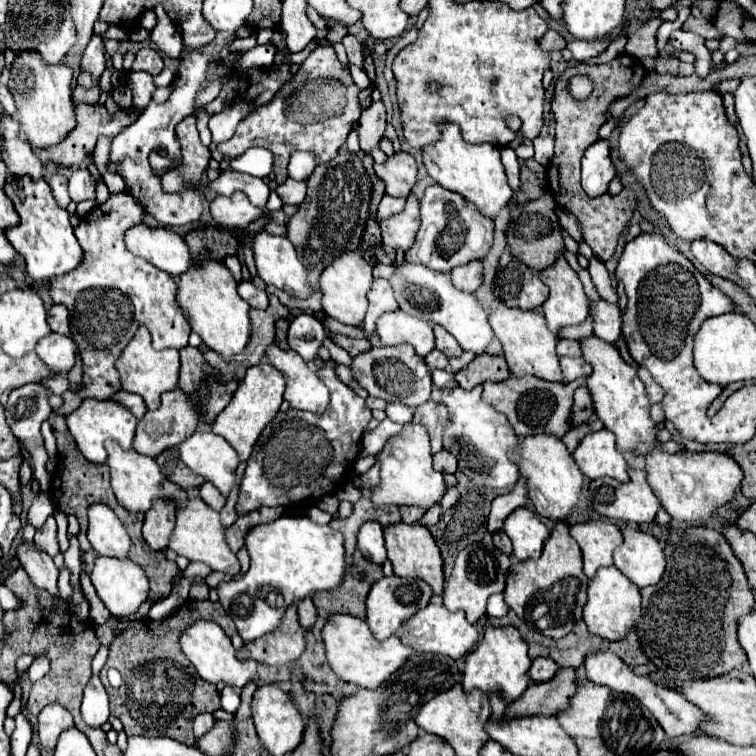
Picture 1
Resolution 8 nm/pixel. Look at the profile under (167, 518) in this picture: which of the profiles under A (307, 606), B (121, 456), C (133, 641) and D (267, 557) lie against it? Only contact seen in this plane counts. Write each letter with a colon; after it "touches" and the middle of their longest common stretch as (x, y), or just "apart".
A: apart
B: touches (162, 499)
C: apart
D: apart

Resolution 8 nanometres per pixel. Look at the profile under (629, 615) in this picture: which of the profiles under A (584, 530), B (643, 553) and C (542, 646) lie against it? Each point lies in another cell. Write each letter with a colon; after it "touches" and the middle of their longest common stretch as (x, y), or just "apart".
A: touches (600, 568)
B: touches (626, 577)
C: touches (593, 633)

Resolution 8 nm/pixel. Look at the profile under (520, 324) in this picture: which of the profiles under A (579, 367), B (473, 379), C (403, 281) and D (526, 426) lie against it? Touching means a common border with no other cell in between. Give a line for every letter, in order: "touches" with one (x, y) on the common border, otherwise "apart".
A: touches (561, 369)
B: touches (507, 365)
C: touches (490, 324)
D: touches (538, 377)

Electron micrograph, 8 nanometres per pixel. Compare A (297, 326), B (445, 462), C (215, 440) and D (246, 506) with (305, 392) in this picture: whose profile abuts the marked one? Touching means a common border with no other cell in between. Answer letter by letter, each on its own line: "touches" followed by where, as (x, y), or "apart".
A: touches (298, 355)
B: apart
C: apart
D: touches (327, 405)

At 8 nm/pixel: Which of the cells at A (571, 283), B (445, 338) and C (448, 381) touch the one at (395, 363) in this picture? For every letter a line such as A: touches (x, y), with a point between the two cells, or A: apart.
A: apart
B: apart
C: touches (431, 380)

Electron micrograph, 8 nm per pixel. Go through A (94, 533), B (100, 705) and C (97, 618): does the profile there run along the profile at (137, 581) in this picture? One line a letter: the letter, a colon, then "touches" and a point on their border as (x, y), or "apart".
A: touches (113, 556)
B: apart
C: touches (98, 596)

